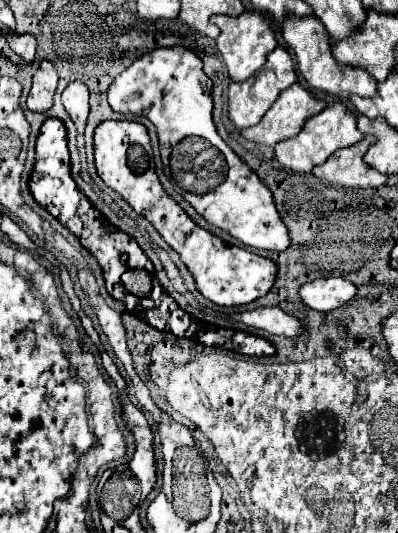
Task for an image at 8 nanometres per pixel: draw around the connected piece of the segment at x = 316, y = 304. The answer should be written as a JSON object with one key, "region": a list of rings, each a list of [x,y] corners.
{"region":[[[322,278],[322,280],[304,284],[300,288],[300,298],[306,302],[306,306],[318,312],[330,312],[334,308],[340,308],[348,300],[352,300],[356,290],[358,288],[350,280]]]}

